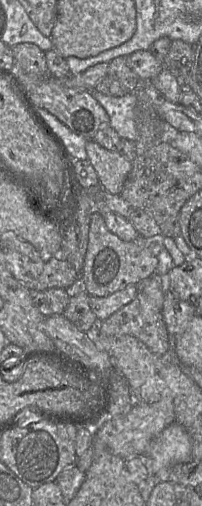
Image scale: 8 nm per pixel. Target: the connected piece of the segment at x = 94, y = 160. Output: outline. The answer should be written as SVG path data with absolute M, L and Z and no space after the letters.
M92 139L87 140L85 149L87 159L98 175L100 186L111 194L120 195L132 162L121 152L105 149Z

